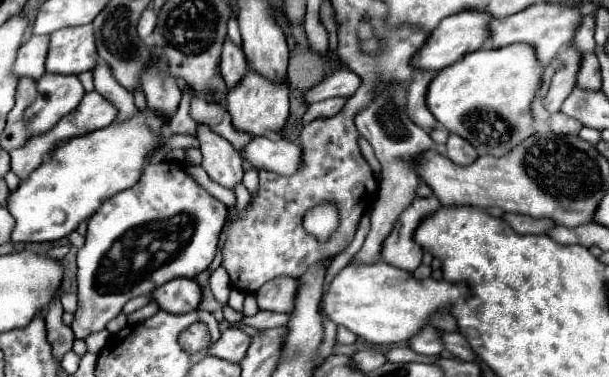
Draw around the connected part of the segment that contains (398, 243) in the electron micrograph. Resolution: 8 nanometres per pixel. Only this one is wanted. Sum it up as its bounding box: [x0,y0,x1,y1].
[381,196,439,272]

